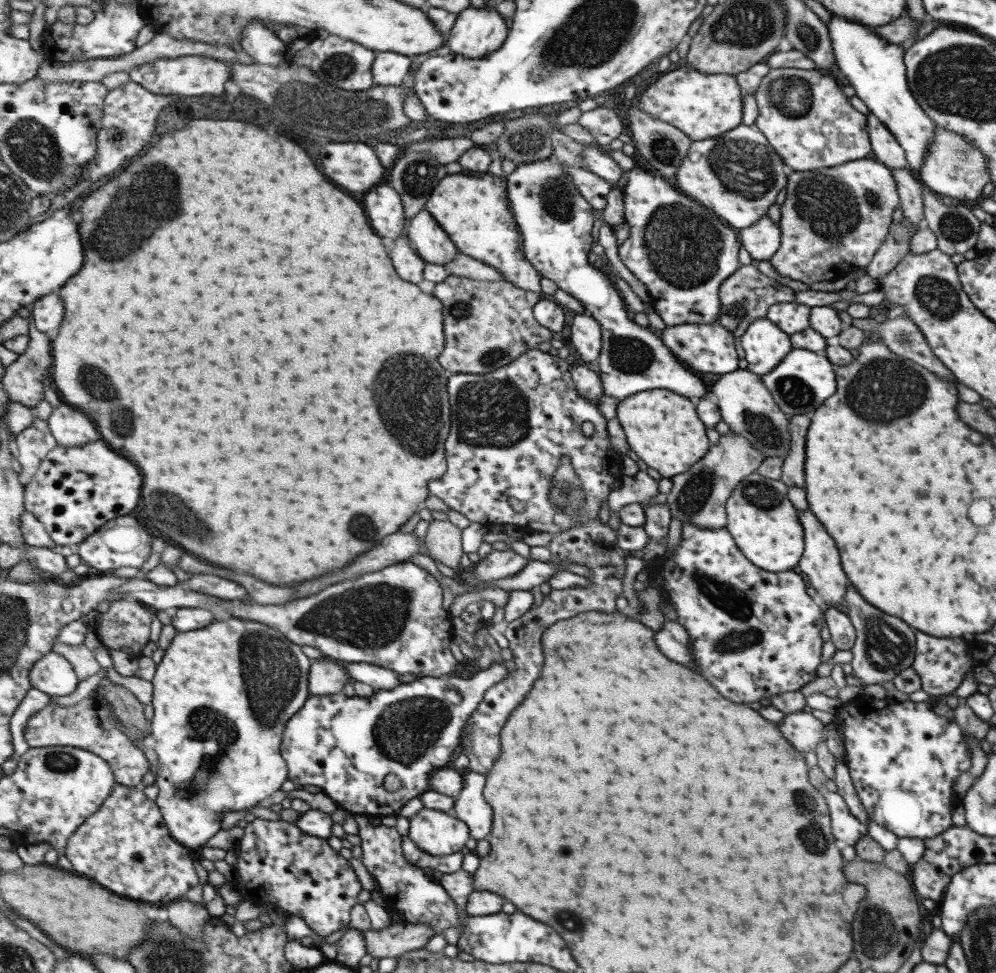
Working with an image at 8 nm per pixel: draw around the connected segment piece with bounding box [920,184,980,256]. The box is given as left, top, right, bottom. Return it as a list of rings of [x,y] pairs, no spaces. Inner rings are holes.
[[[923,184],[924,226],[935,235],[936,249],[951,256],[974,248],[980,222],[963,205],[943,205]]]

